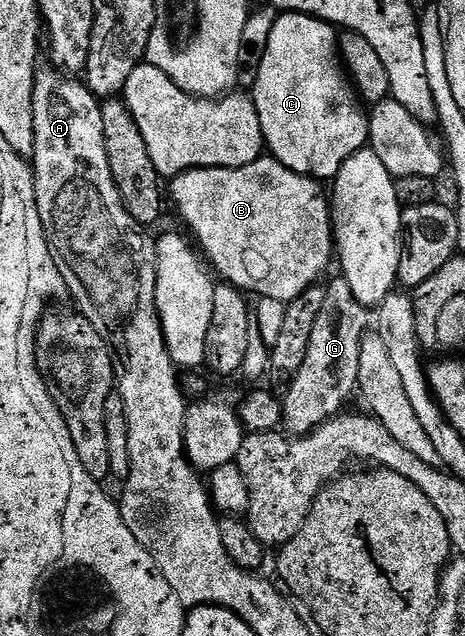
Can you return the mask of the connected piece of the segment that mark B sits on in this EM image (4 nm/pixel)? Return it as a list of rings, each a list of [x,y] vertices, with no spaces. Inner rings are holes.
[[[261,157],[238,169],[203,167],[183,171],[171,180],[170,187],[172,203],[196,234],[203,258],[210,267],[212,262],[211,270],[217,276],[220,274],[225,284],[232,284],[240,292],[253,291],[256,297],[274,298],[287,305],[294,297],[306,293],[306,289],[317,286],[320,274],[327,269],[328,262],[333,262],[332,213],[325,188],[323,191],[317,180],[286,169],[276,159]]]

